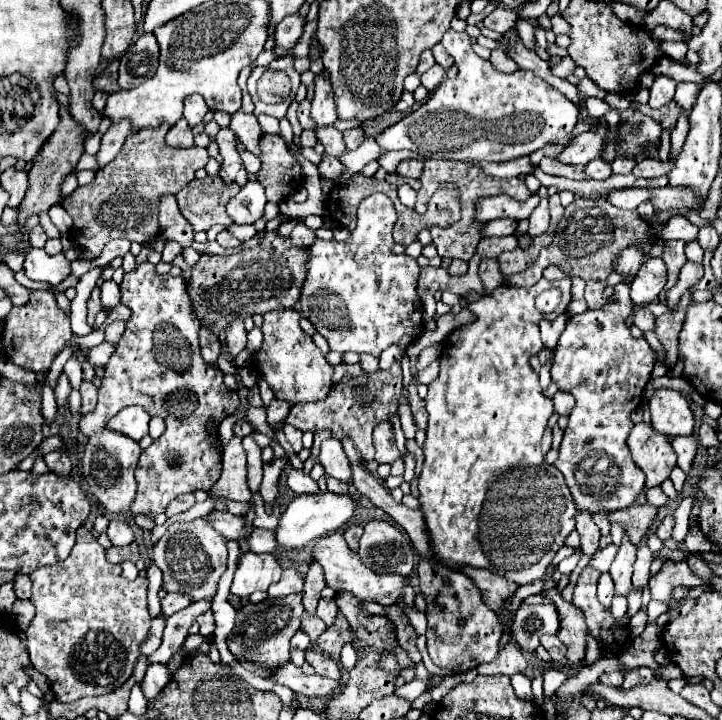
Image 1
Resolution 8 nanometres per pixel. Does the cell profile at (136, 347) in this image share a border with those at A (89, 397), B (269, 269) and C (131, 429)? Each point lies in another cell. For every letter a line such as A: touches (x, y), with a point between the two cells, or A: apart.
A: touches (95, 404)
B: touches (193, 306)
C: touches (126, 407)

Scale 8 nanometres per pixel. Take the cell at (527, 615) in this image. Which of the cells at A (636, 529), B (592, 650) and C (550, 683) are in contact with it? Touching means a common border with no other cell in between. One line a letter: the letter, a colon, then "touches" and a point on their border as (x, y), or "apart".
A: apart
B: apart
C: apart

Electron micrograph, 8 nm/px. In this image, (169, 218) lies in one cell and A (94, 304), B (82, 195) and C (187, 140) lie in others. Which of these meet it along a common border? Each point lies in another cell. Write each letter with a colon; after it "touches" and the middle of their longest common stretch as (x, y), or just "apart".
A: apart
B: touches (158, 209)
C: apart

